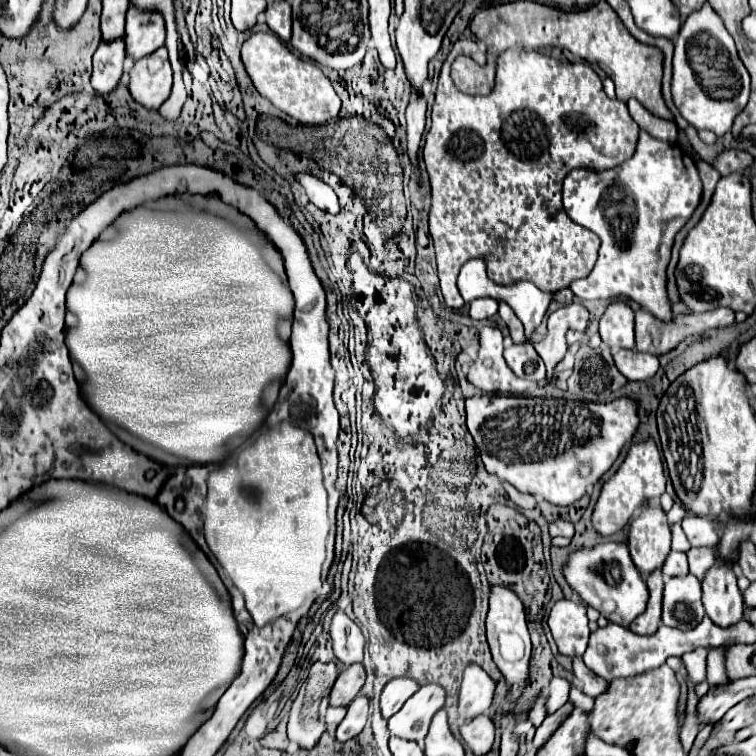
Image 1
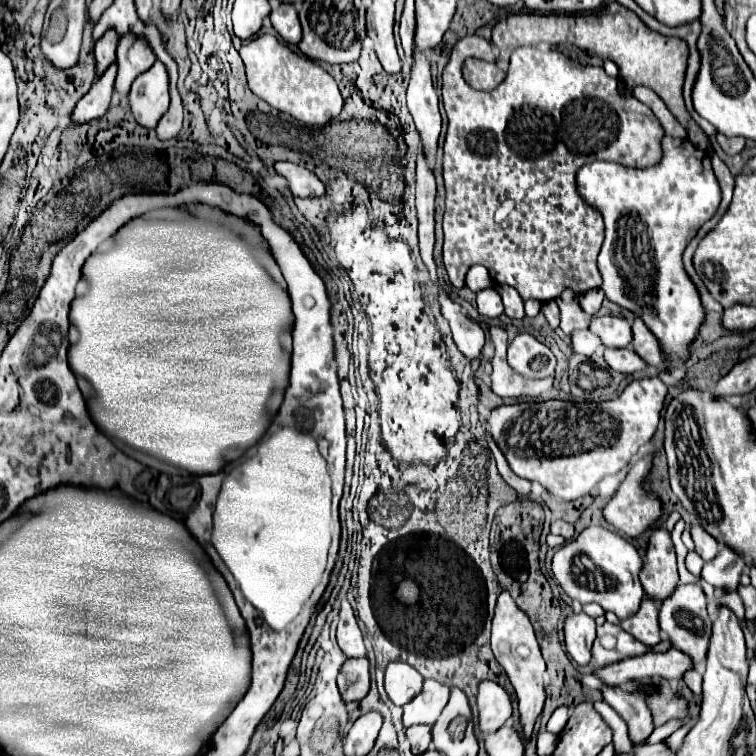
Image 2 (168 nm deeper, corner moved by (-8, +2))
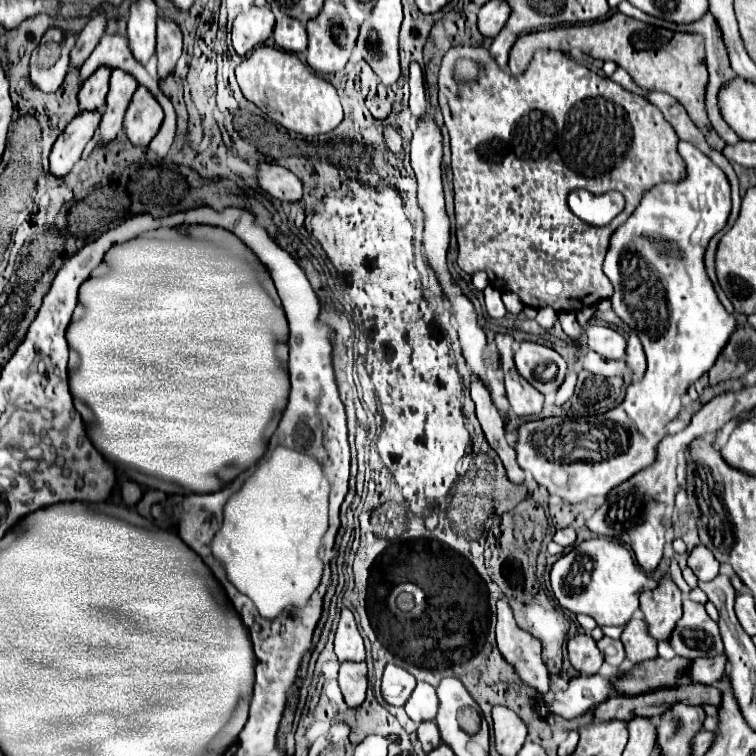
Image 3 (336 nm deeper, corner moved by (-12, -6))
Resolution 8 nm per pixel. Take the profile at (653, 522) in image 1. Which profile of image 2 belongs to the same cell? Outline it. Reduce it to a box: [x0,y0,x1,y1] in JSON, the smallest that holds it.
[640,528,678,602]

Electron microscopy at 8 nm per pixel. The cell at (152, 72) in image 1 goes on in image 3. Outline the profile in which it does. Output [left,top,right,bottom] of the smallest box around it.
[124,86,164,146]

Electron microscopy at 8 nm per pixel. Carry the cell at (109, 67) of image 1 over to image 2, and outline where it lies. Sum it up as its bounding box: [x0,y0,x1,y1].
[70,64,116,124]

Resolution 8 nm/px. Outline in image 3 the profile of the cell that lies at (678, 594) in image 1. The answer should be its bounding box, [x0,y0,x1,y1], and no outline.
[668,600,724,660]

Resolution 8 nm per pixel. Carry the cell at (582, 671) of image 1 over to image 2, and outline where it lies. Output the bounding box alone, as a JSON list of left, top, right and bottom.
[602,686,656,746]

